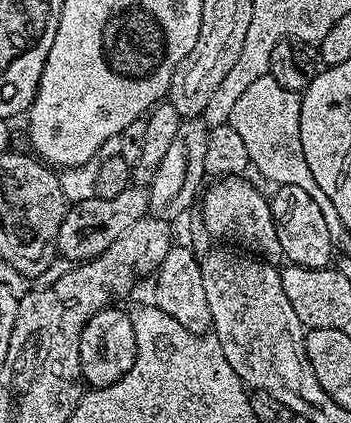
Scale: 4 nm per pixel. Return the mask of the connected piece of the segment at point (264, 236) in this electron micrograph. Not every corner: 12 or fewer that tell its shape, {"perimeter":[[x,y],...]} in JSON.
{"perimeter":[[242,176],[203,195],[205,229],[255,248],[284,255],[270,200]]}

